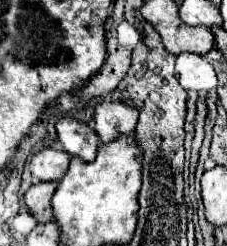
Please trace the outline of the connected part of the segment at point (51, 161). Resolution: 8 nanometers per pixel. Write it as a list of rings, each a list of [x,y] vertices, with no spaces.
[[[43,148],[31,160],[31,174],[35,180],[41,180],[41,182],[51,182],[51,180],[57,182],[67,172],[69,160],[71,156],[63,150]]]

